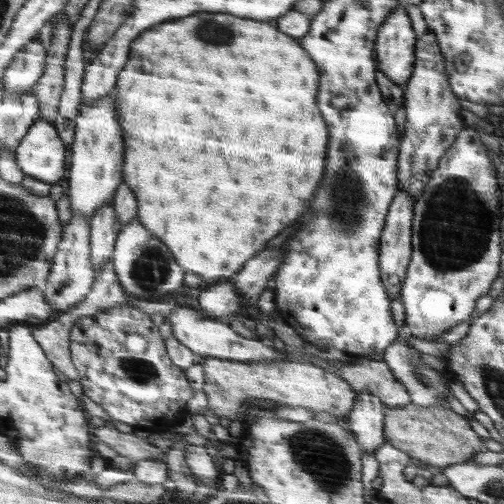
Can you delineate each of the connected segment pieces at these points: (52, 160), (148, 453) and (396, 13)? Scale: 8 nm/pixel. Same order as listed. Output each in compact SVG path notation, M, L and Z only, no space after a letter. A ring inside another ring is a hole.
M38 119L16 148L16 164L25 176L37 178L51 186L64 177L66 148L56 134L56 128Z
M112 424L101 426L95 431L96 440L101 440L112 447L120 456L126 456L133 464L146 461L148 458L166 459L167 452L137 437L136 433L120 432Z
M399 2L398 8L390 13L378 31L375 59L384 75L402 88L413 76L416 66L414 44L417 44L416 34Z

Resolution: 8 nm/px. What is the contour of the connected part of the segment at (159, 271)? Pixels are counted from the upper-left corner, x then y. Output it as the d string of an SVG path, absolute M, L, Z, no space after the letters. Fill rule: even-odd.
M138 218L121 228L111 260L116 275L130 299L158 300L180 288L184 280L184 268L172 258L168 248L142 226Z

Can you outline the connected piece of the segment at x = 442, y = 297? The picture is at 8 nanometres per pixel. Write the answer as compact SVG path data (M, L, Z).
M475 127L464 128L456 141L442 156L423 193L414 204L412 260L401 287L405 326L409 335L434 341L456 324L464 322L472 312L476 300L487 294L500 272L500 198L496 184L496 168L486 154L485 142Z

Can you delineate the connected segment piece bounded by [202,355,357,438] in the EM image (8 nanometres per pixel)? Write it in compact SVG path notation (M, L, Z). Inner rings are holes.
M286 355L282 361L234 361L229 359L220 359L215 357L204 358L204 376L205 384L203 391L208 398L208 406L214 414L219 417L229 418L230 425L227 428L232 437L242 437L244 434L244 424L236 419L237 411L242 404L246 404L250 398L262 398L262 400L275 400L277 406L302 406L311 410L314 413L328 412L332 416L336 416L337 420L341 422L345 414L353 409L354 403L357 402L357 392L350 387L342 376L334 373L325 372L324 369L314 366L311 363L298 361L291 356Z

